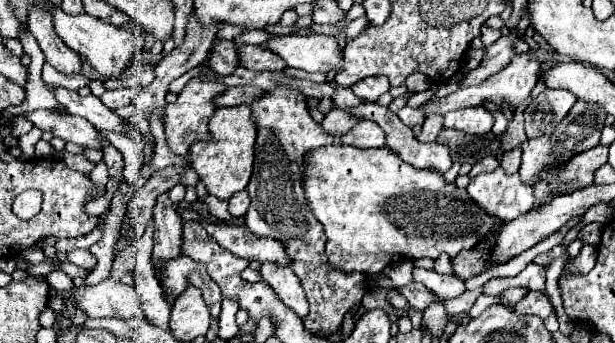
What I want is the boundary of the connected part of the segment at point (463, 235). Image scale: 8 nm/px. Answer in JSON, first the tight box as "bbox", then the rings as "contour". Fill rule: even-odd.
{"bbox":[303,145,499,273],"contour":[[[325,145],[325,147],[319,147],[319,149],[313,149],[305,155],[307,159],[303,159],[303,189],[305,189],[305,199],[307,199],[307,205],[311,209],[311,213],[319,219],[319,223],[323,225],[323,231],[325,231],[325,237],[327,237],[327,257],[329,257],[329,265],[343,271],[343,273],[353,273],[353,271],[359,271],[359,273],[379,273],[381,269],[385,269],[387,265],[395,263],[397,259],[421,259],[421,257],[431,257],[431,259],[437,259],[441,253],[447,253],[451,259],[461,251],[461,249],[467,249],[471,245],[475,245],[483,235],[487,235],[487,231],[499,221],[497,217],[489,217],[489,215],[483,215],[483,211],[479,211],[479,207],[475,207],[475,203],[471,203],[471,197],[467,195],[467,191],[463,189],[457,189],[455,185],[449,185],[445,183],[443,175],[439,175],[437,171],[431,171],[431,169],[415,169],[407,163],[403,163],[403,159],[399,159],[399,155],[395,155],[395,151],[387,149],[387,147],[379,147],[379,149],[359,149],[359,147],[349,147],[349,145]]]}

